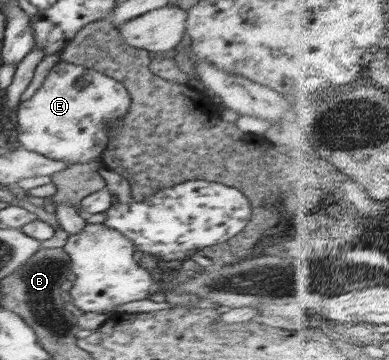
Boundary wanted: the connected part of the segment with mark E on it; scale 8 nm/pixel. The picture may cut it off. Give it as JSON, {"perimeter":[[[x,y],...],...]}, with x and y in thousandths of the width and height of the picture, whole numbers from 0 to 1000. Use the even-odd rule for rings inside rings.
{"perimeter":[[[157,144],[147,147],[154,153],[154,167],[131,189],[123,203],[123,211],[116,217],[108,239],[100,250],[67,283],[54,283],[44,300],[44,358],[46,358],[46,378],[44,392],[54,397],[57,408],[64,411],[69,419],[87,419],[90,425],[113,431],[116,436],[131,442],[149,442],[152,447],[170,447],[188,458],[193,453],[229,453],[247,442],[247,436],[257,436],[278,400],[278,342],[285,336],[311,336],[314,325],[321,325],[321,314],[334,300],[337,275],[334,264],[326,253],[326,244],[296,217],[280,214],[270,208],[265,200],[247,200],[237,194],[224,194],[213,186],[213,181],[193,181],[185,175],[172,175],[157,167]]]}

